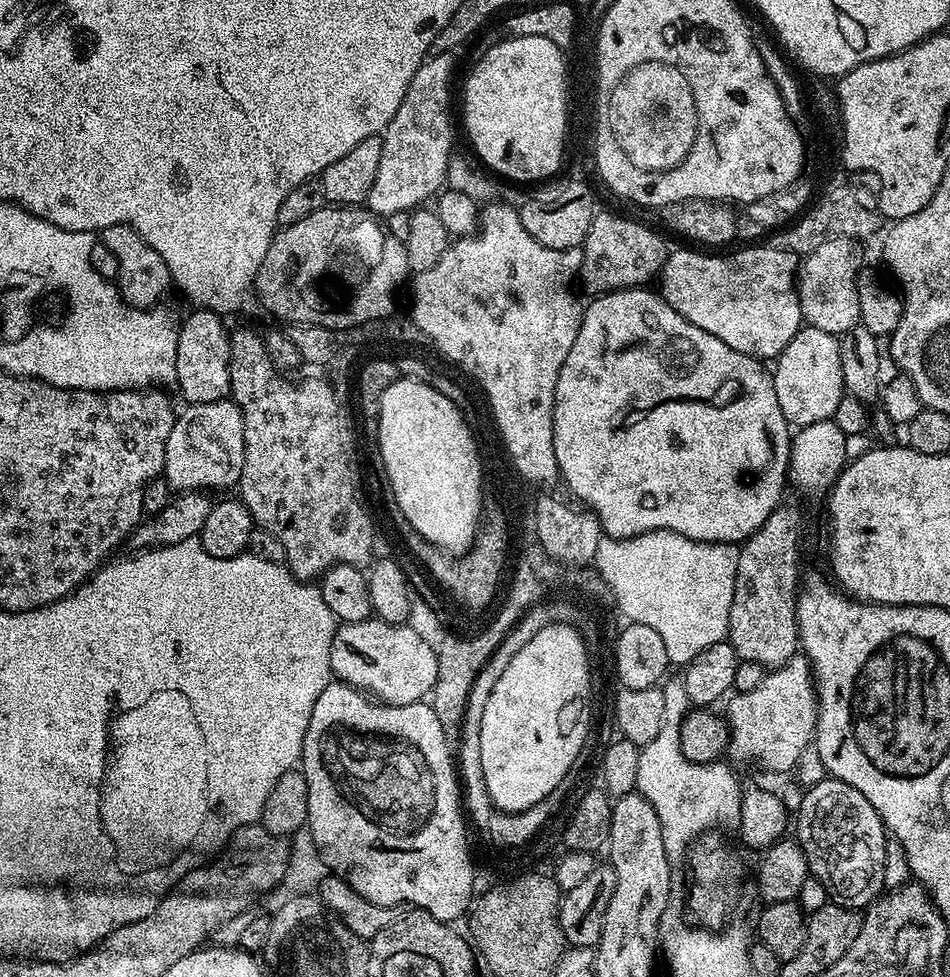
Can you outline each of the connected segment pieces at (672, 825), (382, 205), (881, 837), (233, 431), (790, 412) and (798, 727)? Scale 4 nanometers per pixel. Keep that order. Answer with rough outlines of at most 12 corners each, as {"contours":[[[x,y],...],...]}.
{"contours":[[[683,679],[663,681],[662,726],[640,748],[636,791],[666,854],[737,823],[727,763],[685,758]],[[452,59],[420,61],[366,201],[387,218],[445,187]],[[835,778],[801,795],[794,836],[844,908],[881,875],[878,810]],[[225,398],[177,415],[163,479],[235,489],[244,413]],[[801,327],[771,369],[778,407],[802,429],[846,394],[837,337]],[[802,654],[724,710],[733,765],[791,773],[816,734]]]}

